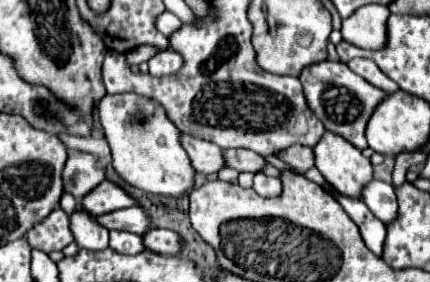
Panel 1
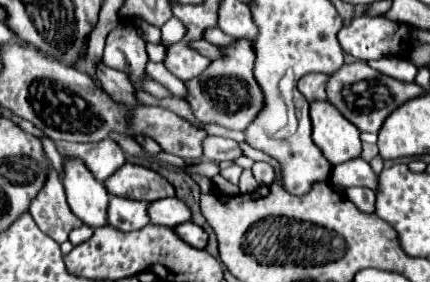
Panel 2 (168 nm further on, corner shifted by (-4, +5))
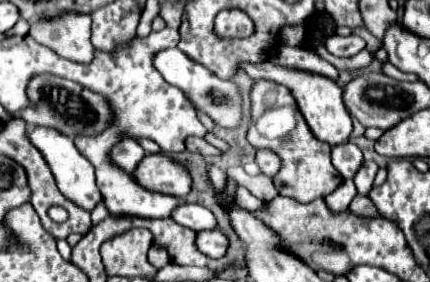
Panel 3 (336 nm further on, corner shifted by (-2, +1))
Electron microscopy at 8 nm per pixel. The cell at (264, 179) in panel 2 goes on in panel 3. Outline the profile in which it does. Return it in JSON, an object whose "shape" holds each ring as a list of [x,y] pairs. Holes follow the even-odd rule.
{"shape":[[[257,150],[255,164],[259,166],[261,174],[265,174],[269,178],[273,178],[279,172],[279,156],[273,154],[271,150]]]}

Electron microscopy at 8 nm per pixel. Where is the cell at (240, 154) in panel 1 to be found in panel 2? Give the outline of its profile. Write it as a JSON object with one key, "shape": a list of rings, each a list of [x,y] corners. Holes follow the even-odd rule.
{"shape":[[[207,136],[203,142],[203,156],[207,160],[215,160],[215,162],[233,162],[235,158],[241,156],[239,144],[235,140],[227,140],[227,138],[219,138],[219,136]]]}

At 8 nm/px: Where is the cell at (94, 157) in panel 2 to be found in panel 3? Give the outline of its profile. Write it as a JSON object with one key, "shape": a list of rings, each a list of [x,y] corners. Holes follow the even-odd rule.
{"shape":[[[125,138],[119,144],[115,144],[115,148],[111,148],[111,164],[119,164],[123,172],[133,172],[143,156],[145,150],[135,138]]]}

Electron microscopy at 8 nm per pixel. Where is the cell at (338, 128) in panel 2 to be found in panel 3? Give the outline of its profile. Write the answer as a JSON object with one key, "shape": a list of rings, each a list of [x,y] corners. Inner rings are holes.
{"shape":[[[269,60],[263,62],[263,64],[239,64],[239,70],[245,72],[245,74],[249,74],[253,80],[267,78],[267,80],[275,80],[275,82],[287,86],[293,92],[293,96],[297,100],[297,106],[299,106],[301,114],[305,116],[311,132],[321,142],[327,142],[329,146],[335,146],[335,144],[343,144],[343,142],[349,140],[349,136],[353,132],[351,116],[349,116],[347,108],[343,106],[341,88],[333,80],[329,80],[325,76],[319,76],[319,74],[309,74],[309,72],[299,72],[299,70],[287,70],[287,68],[281,68],[277,64],[271,64]]]}

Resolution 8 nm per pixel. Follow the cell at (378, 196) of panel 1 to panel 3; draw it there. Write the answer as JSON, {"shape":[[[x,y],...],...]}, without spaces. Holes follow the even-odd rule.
{"shape":[[[345,142],[331,150],[331,160],[343,178],[353,178],[363,164],[363,154],[353,142]]]}

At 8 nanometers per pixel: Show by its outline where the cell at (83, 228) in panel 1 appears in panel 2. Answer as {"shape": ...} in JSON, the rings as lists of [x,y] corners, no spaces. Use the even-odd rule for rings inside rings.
{"shape":[[[67,158],[63,162],[63,186],[67,204],[83,224],[91,228],[107,224],[105,208],[109,206],[109,192],[79,158]]]}

